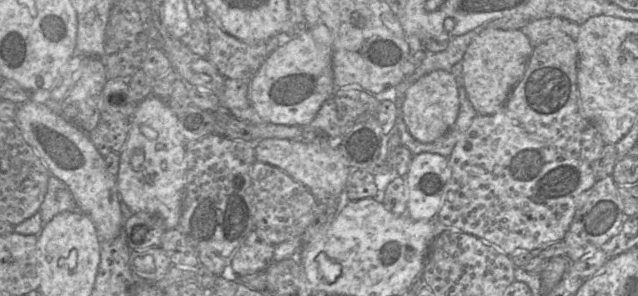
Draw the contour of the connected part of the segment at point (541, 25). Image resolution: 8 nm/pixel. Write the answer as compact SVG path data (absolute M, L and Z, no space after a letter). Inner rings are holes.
M557 16L530 20L520 30L528 37L533 47L538 46L557 33L564 33L575 40L579 33L577 23Z

